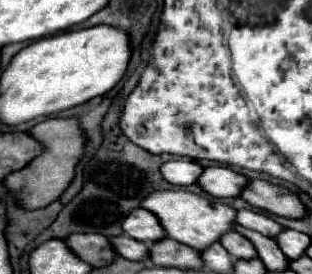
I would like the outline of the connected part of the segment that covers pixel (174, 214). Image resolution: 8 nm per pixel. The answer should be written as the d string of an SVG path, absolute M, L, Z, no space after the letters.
M186 190L154 192L142 202L142 208L154 212L160 218L160 222L166 230L166 236L170 236L182 244L188 244L196 250L204 250L210 244L220 242L220 236L224 236L226 232L232 232L234 224L236 224L236 210L234 208L230 208L226 204L218 204L218 202L212 204L212 202L204 200L202 196L196 196Z

